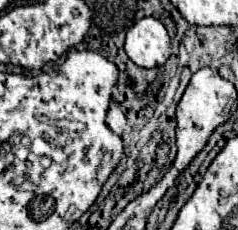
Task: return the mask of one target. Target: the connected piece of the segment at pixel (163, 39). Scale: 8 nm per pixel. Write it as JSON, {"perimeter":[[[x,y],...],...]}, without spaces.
{"perimeter":[[[148,16],[128,30],[124,48],[136,66],[156,68],[170,58],[170,36],[160,20]]]}

